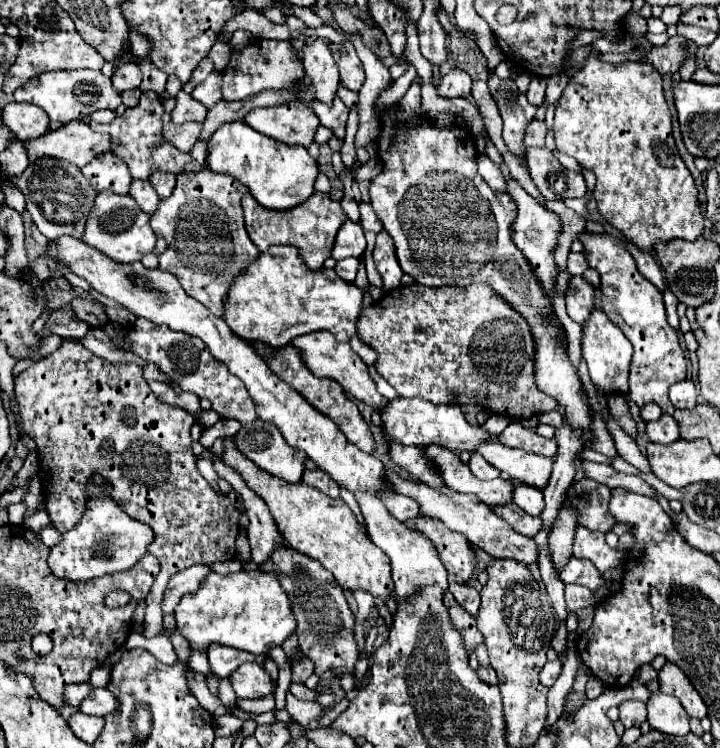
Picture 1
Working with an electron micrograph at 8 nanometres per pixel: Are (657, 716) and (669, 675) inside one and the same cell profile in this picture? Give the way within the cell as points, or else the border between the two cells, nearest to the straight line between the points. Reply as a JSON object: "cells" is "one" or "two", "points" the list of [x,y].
{"cells":"two","points":[[659,691],[663,692],[664,694],[675,696],[679,700],[679,703],[684,707],[684,710],[688,713],[689,719]]}

